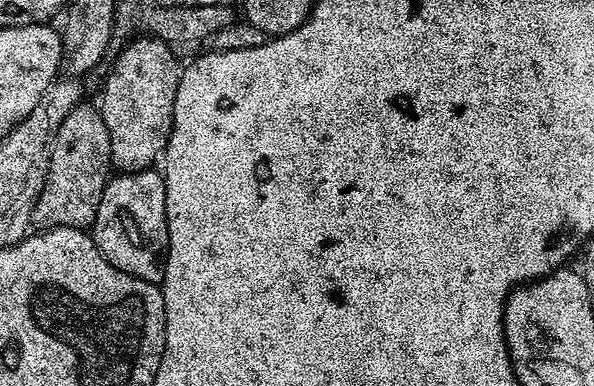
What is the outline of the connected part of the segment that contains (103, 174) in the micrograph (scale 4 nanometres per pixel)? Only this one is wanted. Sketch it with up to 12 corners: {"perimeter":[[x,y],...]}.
{"perimeter":[[94,104],[57,127],[31,212],[40,230],[94,225],[112,169]]}

